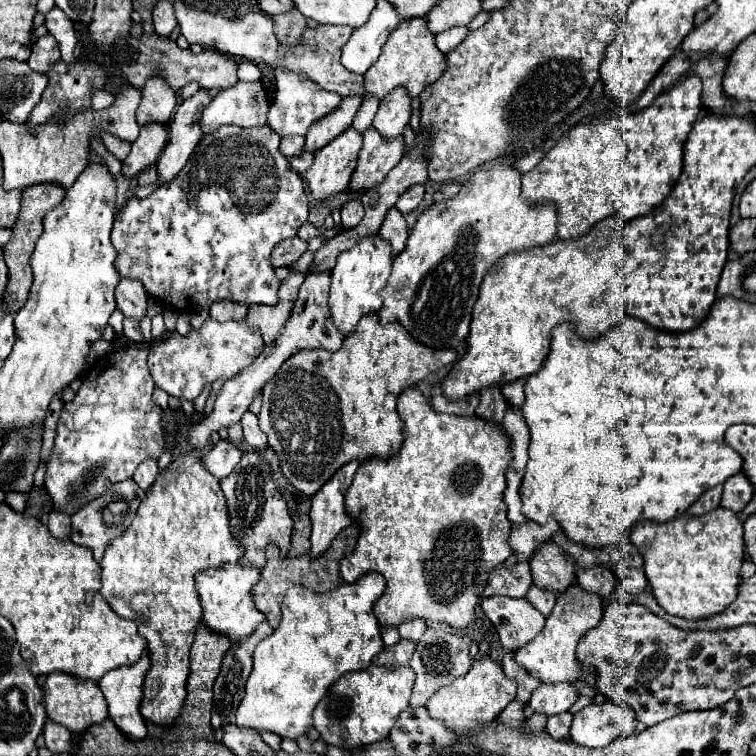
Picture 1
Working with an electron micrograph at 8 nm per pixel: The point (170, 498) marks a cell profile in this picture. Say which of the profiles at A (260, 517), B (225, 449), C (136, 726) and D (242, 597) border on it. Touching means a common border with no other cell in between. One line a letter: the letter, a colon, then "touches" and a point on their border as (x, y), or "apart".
A: touches (229, 523)
B: touches (208, 470)
C: touches (141, 688)
D: touches (195, 584)

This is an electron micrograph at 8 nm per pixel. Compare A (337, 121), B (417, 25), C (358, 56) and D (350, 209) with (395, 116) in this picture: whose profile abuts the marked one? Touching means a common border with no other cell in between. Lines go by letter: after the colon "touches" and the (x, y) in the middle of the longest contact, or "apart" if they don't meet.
A: apart
B: touches (395, 89)
C: apart
D: apart

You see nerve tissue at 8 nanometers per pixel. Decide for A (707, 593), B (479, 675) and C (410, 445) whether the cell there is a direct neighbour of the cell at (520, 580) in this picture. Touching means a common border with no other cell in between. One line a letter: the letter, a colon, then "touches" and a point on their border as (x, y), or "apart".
A: apart
B: apart
C: touches (487, 579)

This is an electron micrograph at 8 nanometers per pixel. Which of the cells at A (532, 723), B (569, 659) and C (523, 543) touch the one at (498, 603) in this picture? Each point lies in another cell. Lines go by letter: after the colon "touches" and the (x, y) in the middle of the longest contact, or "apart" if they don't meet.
A: apart
B: touches (532, 638)
C: apart

